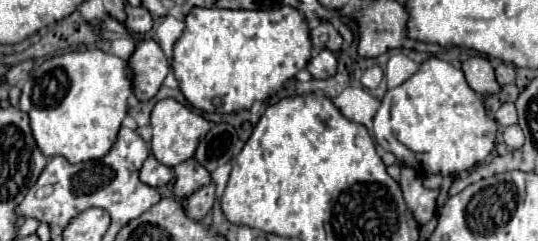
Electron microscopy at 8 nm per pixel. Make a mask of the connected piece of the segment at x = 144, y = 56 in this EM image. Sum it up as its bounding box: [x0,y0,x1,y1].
[129,40,171,102]

